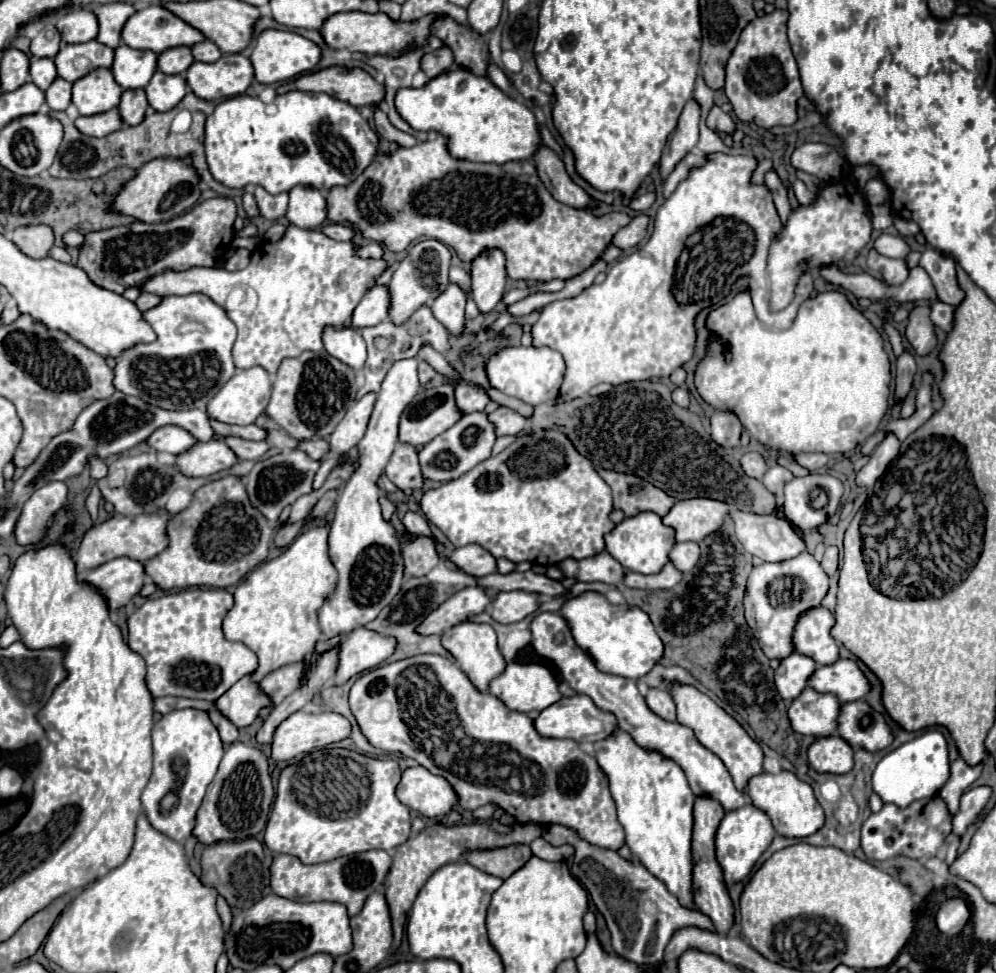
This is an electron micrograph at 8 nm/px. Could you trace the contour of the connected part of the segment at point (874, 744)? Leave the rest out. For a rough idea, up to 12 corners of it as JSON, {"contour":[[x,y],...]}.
{"contour":[[861,700],[841,706],[839,736],[867,752],[893,734],[885,716]]}

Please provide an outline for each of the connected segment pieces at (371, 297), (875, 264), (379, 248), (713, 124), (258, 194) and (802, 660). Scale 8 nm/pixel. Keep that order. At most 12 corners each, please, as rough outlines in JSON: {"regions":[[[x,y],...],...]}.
{"regions":[[[385,286],[373,288],[355,306],[351,328],[377,326],[389,316]],[[877,250],[867,256],[871,272],[893,286],[901,286],[909,268],[905,260],[881,256]],[[356,231],[352,241],[358,244],[357,256],[379,259],[383,256],[381,244],[360,239]],[[719,106],[707,116],[707,126],[715,132],[731,134],[733,120]],[[255,186],[261,216],[273,222],[287,212],[287,192],[273,196]],[[809,656],[781,660],[775,670],[777,692],[795,700],[815,672]]]}

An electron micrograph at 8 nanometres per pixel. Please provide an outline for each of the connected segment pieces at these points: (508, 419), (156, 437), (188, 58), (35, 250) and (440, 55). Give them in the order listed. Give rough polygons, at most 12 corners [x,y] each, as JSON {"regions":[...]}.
{"regions":[[[505,406],[489,414],[497,436],[525,430],[527,418]],[[165,426],[147,442],[173,456],[187,452],[197,438],[185,428]],[[169,48],[159,70],[183,74],[193,64],[191,48]],[[19,226],[11,240],[27,256],[43,258],[53,246],[53,230]],[[449,48],[427,52],[423,72],[435,78],[453,66]]]}

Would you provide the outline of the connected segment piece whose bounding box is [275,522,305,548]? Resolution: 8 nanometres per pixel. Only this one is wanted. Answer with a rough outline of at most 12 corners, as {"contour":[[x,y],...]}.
{"contour":[[305,522],[281,528],[275,534],[279,548],[289,546]]}

